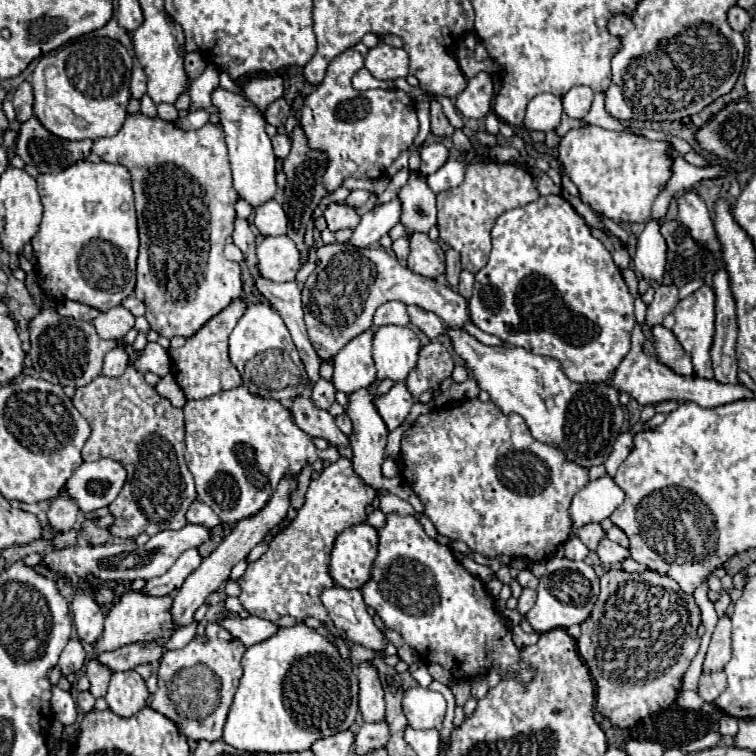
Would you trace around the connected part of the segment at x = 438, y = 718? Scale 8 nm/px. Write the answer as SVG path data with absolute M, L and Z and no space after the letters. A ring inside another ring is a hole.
M414 686L404 694L404 716L408 724L416 730L440 728L446 714L446 700L440 692L430 692L428 688Z

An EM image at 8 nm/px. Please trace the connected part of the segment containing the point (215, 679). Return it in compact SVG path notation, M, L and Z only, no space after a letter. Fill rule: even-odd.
M208 624L204 636L196 636L190 644L180 650L164 652L158 670L158 686L168 686L168 698L166 694L162 698L156 696L152 700L152 706L172 718L190 740L220 740L234 692L242 676L240 660L244 656L244 650L244 644L234 638L228 630L218 624ZM166 700L170 702L170 706L164 706Z

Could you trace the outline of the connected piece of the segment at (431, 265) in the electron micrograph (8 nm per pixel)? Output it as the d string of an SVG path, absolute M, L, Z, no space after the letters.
M416 232L410 236L410 254L408 268L426 278L438 278L446 270L444 250L438 240L432 240L428 234Z

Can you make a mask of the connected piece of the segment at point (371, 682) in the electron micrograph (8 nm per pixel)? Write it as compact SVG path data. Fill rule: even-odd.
M370 660L358 666L358 682L360 682L360 712L366 722L384 720L384 690L380 684L378 670Z

